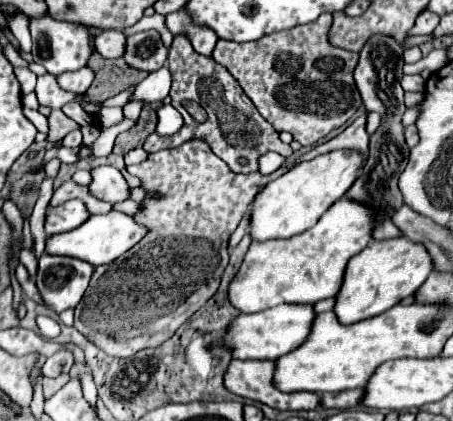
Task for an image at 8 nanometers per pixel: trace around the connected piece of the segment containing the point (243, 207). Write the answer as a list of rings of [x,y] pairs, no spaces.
[[[365,115],[355,119],[343,133],[333,137],[331,141],[325,141],[317,145],[313,151],[305,153],[303,157],[295,159],[293,163],[287,163],[285,167],[279,167],[269,177],[263,177],[259,171],[255,173],[233,173],[225,161],[221,161],[205,141],[187,141],[179,149],[165,149],[159,153],[149,155],[147,161],[139,165],[127,167],[127,171],[141,179],[141,189],[147,193],[157,193],[159,197],[147,197],[141,201],[141,209],[133,215],[133,219],[147,229],[147,235],[123,257],[119,257],[115,263],[95,267],[89,291],[85,293],[83,301],[75,307],[75,329],[81,331],[91,343],[95,343],[99,349],[103,349],[107,355],[113,357],[133,357],[141,349],[159,347],[163,341],[167,341],[197,309],[201,309],[217,291],[219,279],[229,263],[227,255],[227,241],[229,235],[237,229],[239,221],[249,209],[249,203],[253,197],[277,177],[285,175],[291,167],[297,163],[309,161],[317,155],[331,153],[337,149],[353,149],[359,153],[367,153],[369,135],[365,131]]]

